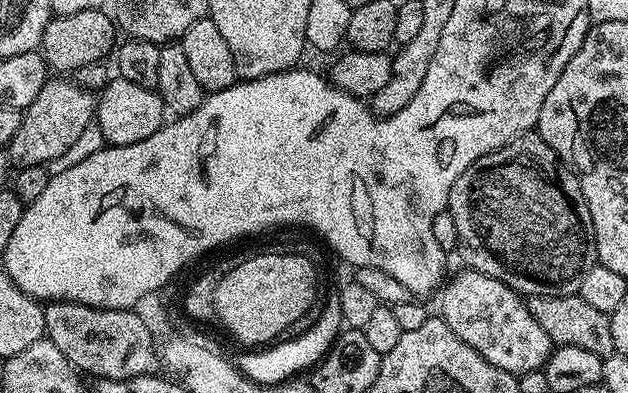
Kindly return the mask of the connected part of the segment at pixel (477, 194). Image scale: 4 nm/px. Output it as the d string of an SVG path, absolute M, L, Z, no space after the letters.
M527 133L506 143L499 151L480 157L452 185L448 209L456 221L457 250L471 271L496 277L523 297L531 295L577 295L584 273L595 266L598 254L594 244L592 217L578 184L577 174L537 133Z

